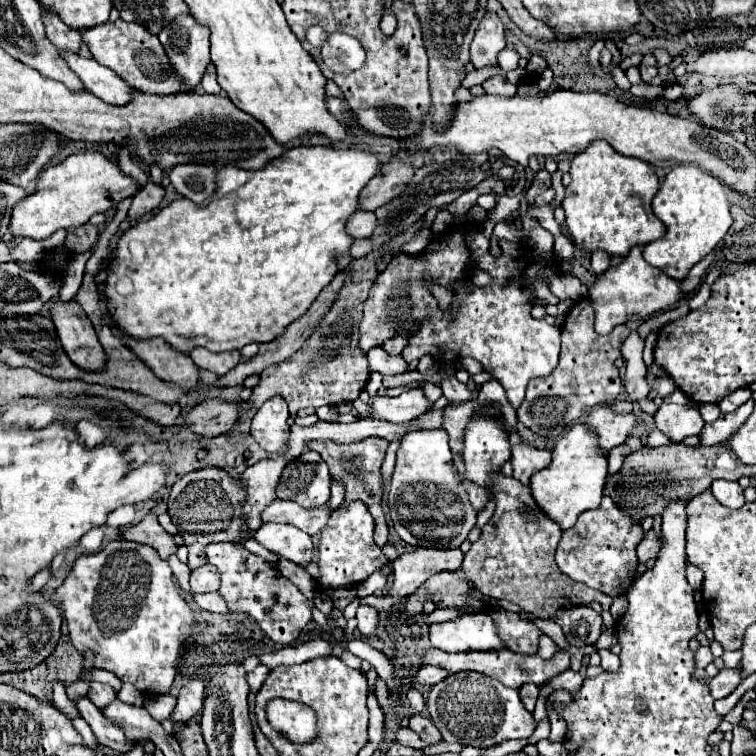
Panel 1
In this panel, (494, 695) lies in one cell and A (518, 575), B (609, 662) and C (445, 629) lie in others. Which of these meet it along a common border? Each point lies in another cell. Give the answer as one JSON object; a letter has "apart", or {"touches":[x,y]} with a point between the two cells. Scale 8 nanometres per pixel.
{"A":"apart","B":"apart","C":"apart"}

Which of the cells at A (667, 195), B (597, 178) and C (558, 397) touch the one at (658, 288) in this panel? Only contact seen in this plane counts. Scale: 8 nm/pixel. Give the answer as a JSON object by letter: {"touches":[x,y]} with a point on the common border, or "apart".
{"A":{"touches":[658,267]},"B":{"touches":[631,248]},"C":{"touches":[594,320]}}

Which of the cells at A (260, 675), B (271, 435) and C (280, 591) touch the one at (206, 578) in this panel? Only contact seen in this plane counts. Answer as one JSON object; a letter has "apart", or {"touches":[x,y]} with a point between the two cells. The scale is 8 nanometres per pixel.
{"A":"apart","B":"apart","C":{"touches":[218,572]}}

